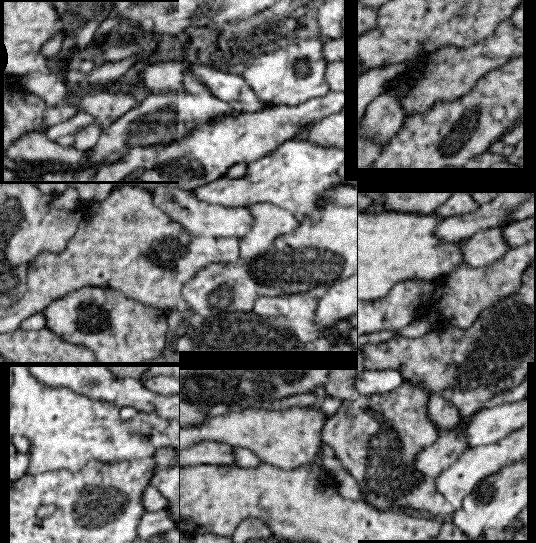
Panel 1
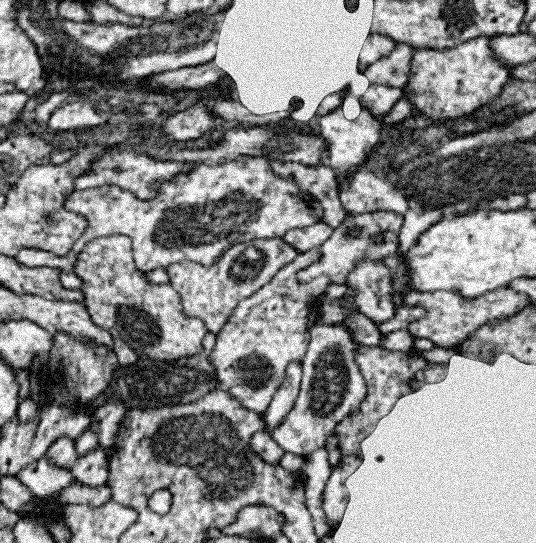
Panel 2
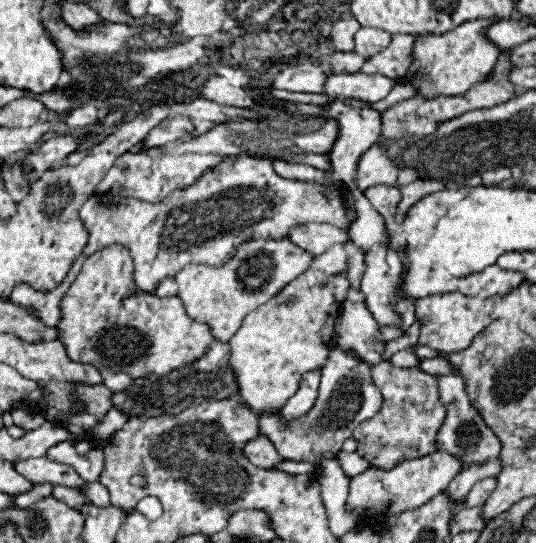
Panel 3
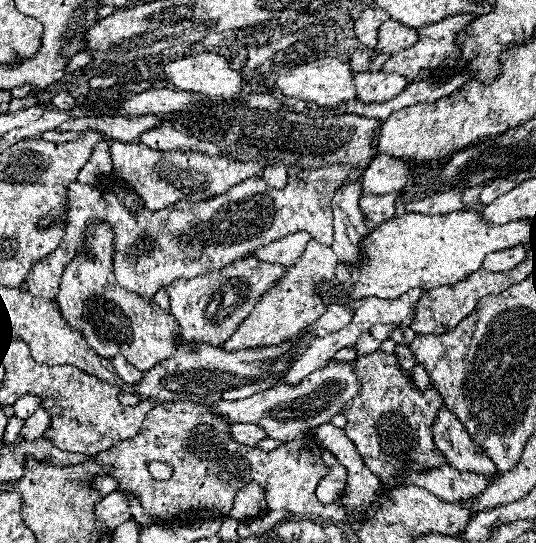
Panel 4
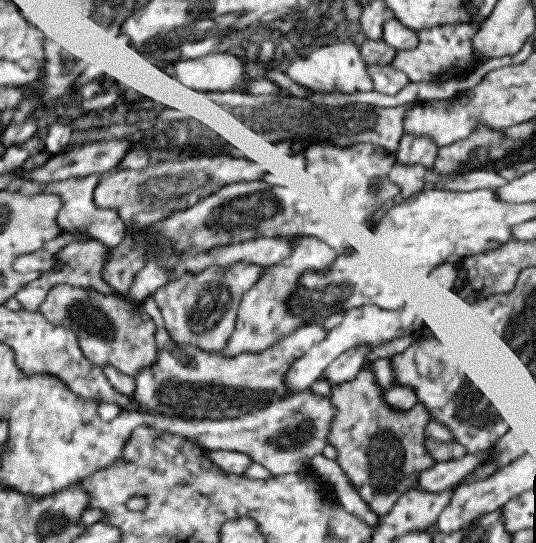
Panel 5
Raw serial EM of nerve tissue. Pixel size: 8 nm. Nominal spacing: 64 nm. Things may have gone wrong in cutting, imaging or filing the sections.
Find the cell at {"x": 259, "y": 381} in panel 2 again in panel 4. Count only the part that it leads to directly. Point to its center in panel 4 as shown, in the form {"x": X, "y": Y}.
{"x": 287, "y": 309}

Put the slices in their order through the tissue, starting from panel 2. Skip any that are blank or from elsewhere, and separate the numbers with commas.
2, 3, 4, 5, 1

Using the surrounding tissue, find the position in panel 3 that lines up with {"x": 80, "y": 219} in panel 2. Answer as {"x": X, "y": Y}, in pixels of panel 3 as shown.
{"x": 89, "y": 231}

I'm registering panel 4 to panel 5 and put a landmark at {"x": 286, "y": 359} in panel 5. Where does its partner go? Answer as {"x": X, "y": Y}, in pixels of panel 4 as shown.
{"x": 306, "y": 341}

